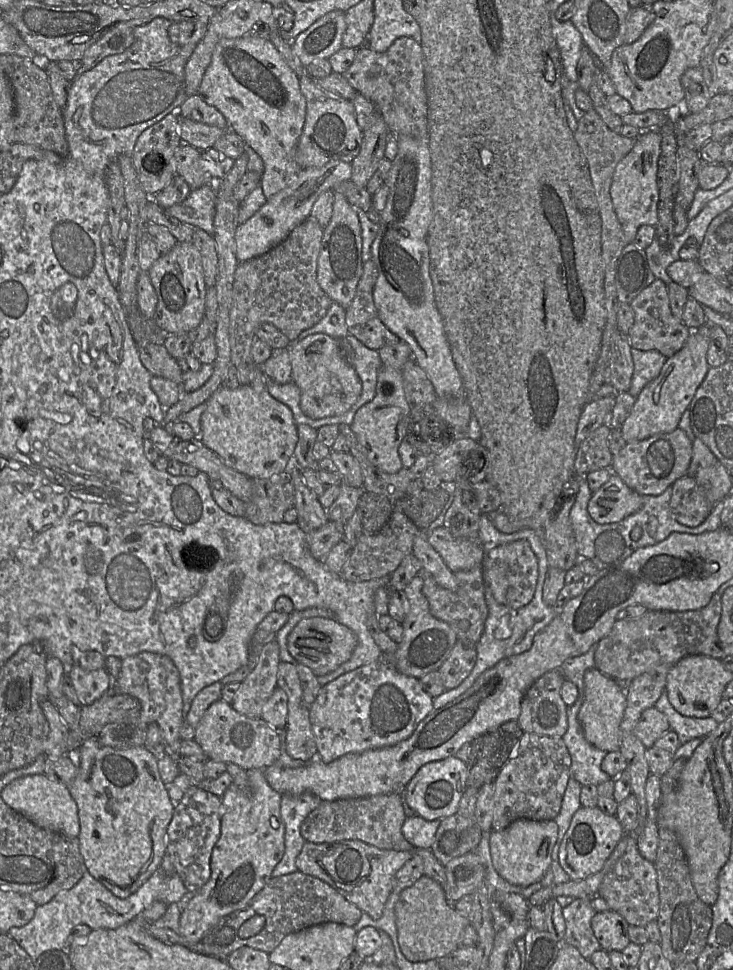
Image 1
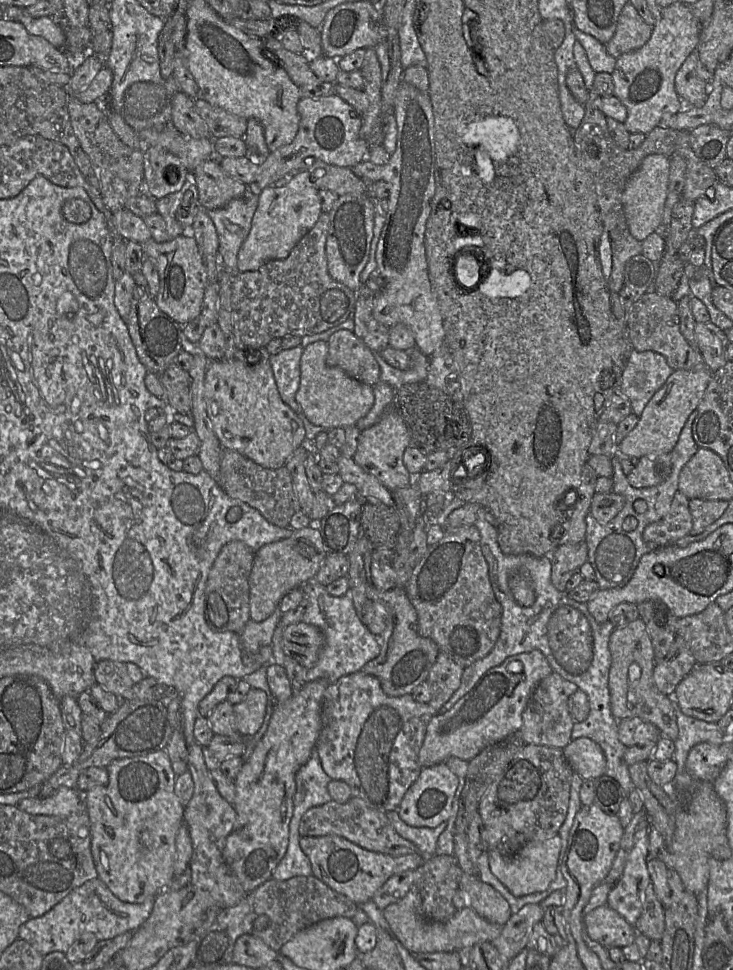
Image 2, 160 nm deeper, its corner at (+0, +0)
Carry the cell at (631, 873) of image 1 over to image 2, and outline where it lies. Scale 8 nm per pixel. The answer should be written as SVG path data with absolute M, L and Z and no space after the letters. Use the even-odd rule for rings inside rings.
M650 883L644 892L642 913L635 929L651 941L661 941L665 930L664 906L658 900L653 885Z

